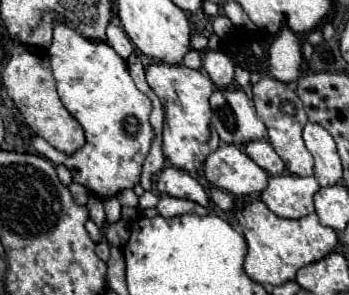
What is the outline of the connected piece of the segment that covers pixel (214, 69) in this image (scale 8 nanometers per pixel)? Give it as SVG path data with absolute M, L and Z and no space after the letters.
M209 50L205 54L203 68L217 88L227 88L233 84L233 62L223 52Z

